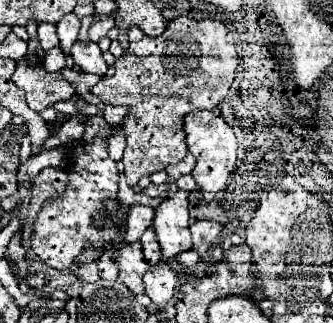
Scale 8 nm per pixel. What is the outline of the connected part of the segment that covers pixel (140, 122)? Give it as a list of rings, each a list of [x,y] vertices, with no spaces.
[[[188,17],[172,19],[160,37],[148,37],[138,27],[128,31],[130,47],[116,61],[116,73],[102,77],[90,91],[104,105],[124,105],[130,109],[120,125],[126,135],[122,163],[128,185],[136,185],[144,175],[152,175],[184,159],[184,115],[214,109],[232,87],[238,67],[236,45],[214,45],[234,43],[234,39],[228,41],[230,35],[228,27],[220,21],[196,21]]]

